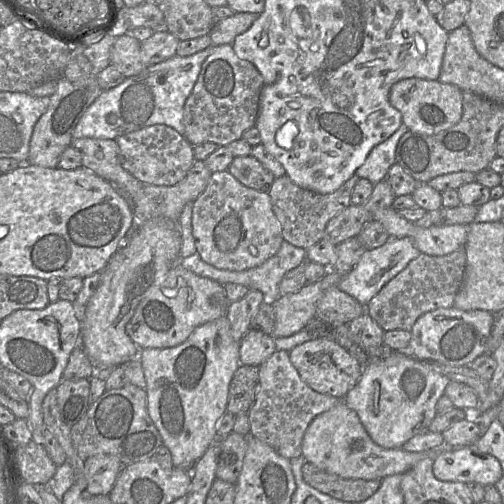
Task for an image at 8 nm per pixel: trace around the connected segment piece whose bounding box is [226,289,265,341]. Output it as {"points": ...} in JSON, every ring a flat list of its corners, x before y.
{"points":[[249,289,248,293,242,299,229,303,226,316,229,320,234,340,242,340,243,336,250,329,253,316,264,301,265,296,262,292]]}

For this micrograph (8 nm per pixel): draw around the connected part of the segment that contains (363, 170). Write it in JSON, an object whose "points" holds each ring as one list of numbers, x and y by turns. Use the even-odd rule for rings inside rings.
{"points":[[403,123,385,141,376,145,367,156,365,162,356,170,358,178,369,180,372,184,385,180,389,168,396,163,395,153,400,138,409,129]]}

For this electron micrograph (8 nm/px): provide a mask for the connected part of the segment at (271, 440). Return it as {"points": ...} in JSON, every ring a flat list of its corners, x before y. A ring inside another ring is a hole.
{"points":[[275,351,260,367,258,391,248,411,250,434,271,446,280,456,295,459,302,455,304,433,318,415,335,407,341,399,311,389,292,365,289,352]]}

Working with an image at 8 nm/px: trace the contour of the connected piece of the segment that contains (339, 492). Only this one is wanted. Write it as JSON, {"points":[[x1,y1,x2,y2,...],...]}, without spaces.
{"points":[[306,462,302,466,304,481,318,491,335,499,360,503,372,496,380,487,381,480,344,479,334,473,317,468]]}

